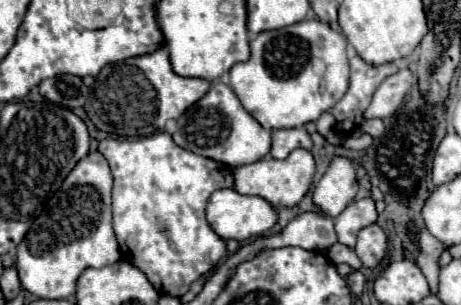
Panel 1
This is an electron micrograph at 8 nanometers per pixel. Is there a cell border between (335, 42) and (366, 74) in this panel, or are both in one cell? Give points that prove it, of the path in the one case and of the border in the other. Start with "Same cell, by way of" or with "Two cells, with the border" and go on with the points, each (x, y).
Two cells, with the border (330, 111), (345, 96), (345, 93), (347, 93), (349, 88), (349, 53)

